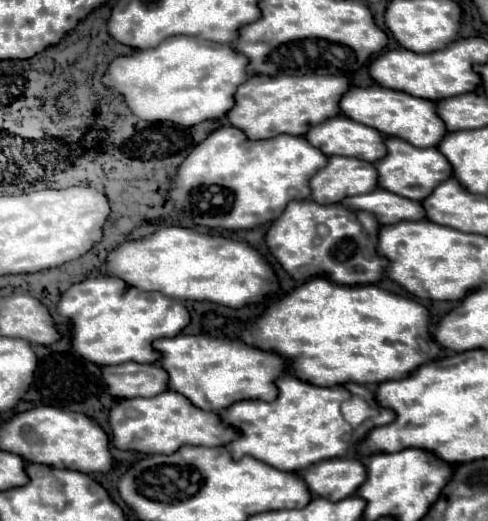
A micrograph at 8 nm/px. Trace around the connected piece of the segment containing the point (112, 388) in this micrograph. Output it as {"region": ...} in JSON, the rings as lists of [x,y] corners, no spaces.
{"region":[[[121,363],[103,367],[103,381],[109,395],[117,399],[153,397],[167,389],[167,373],[157,365]]]}

